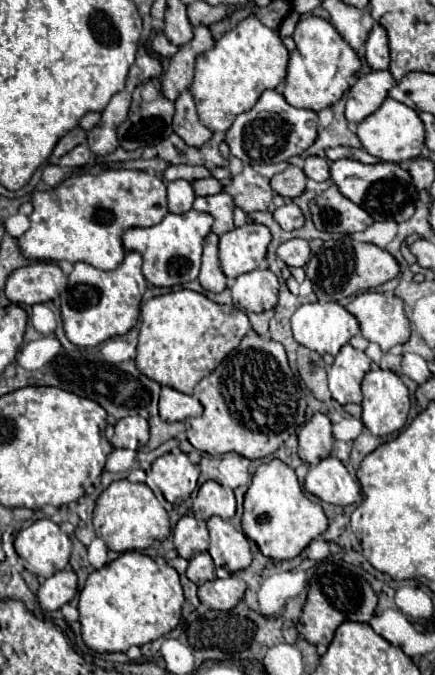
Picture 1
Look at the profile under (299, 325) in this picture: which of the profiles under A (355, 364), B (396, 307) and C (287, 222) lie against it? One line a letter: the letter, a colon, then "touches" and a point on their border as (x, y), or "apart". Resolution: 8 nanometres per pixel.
A: touches (341, 347)
B: touches (355, 318)
C: apart

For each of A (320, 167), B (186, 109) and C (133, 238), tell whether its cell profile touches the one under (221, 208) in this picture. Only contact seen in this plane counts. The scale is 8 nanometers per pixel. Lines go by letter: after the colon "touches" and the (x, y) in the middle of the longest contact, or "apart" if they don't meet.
A: apart
B: apart
C: touches (207, 214)

